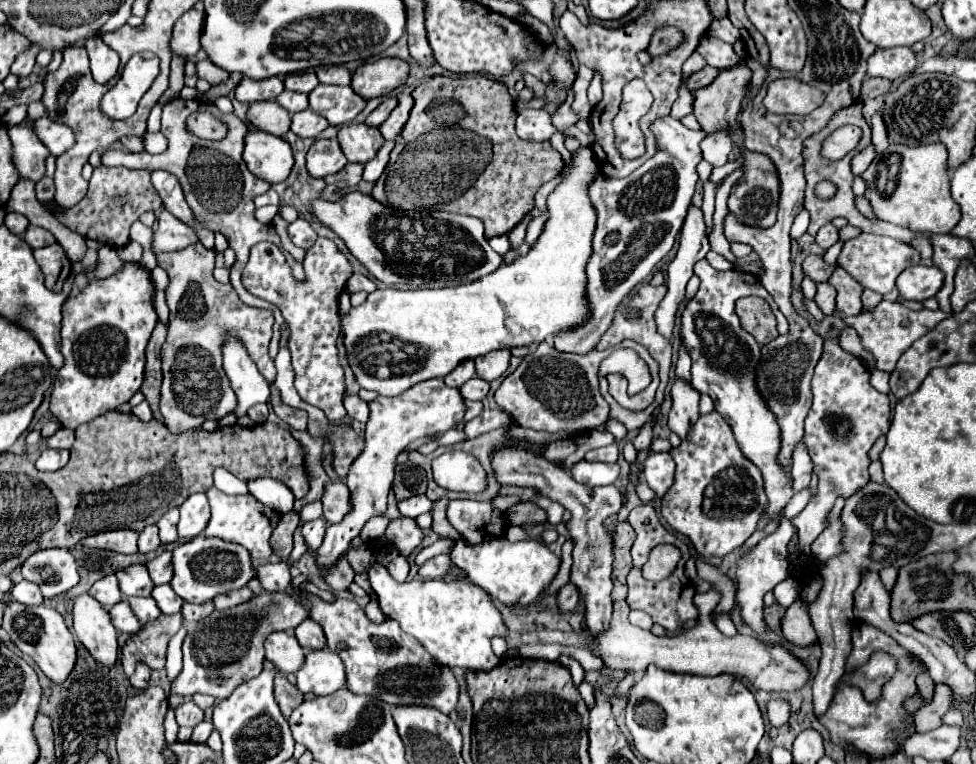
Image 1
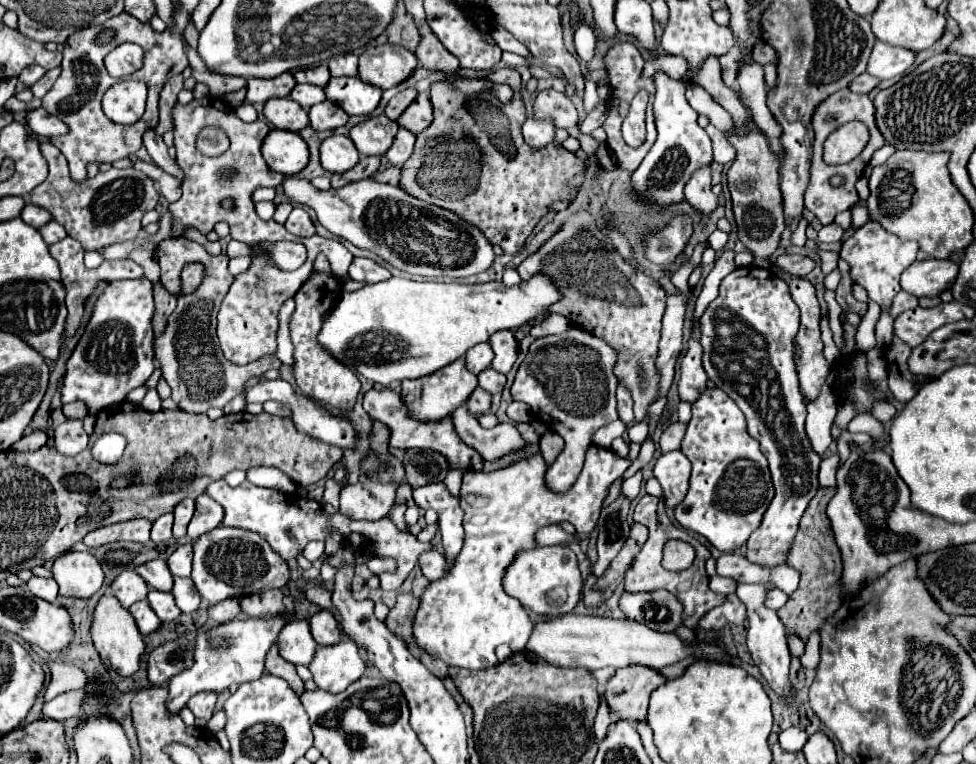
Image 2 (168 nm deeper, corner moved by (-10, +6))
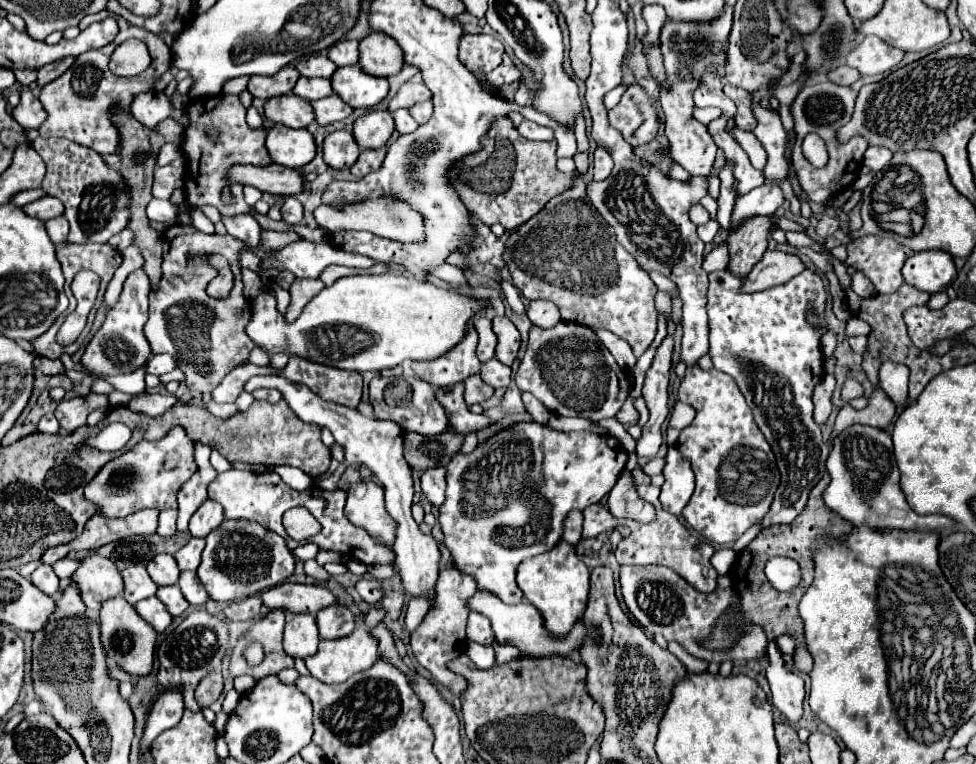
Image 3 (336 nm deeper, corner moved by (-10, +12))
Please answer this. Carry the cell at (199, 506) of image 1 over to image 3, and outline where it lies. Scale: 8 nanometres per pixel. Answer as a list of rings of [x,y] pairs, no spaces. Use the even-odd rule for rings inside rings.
[[[206,499],[190,519],[192,537],[206,537],[212,529],[216,529],[222,523],[222,519],[222,505],[212,499]]]

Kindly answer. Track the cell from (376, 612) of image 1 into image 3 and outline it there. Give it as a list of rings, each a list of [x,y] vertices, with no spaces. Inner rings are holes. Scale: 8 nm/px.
[[[374,605],[374,607],[370,607],[370,615],[366,617],[366,623],[362,623],[360,629],[354,629],[350,635],[340,637],[338,641],[320,641],[318,653],[314,653],[312,657],[306,659],[306,667],[310,669],[310,673],[318,681],[332,685],[332,683],[344,683],[354,673],[360,673],[360,671],[372,667],[378,657],[378,645],[376,645],[374,637],[370,637],[368,631],[384,617],[386,617],[386,609],[382,605]]]

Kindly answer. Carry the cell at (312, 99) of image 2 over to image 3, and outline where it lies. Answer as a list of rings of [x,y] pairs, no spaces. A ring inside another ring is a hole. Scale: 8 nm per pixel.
[[[300,77],[296,87],[294,87],[294,95],[306,99],[306,101],[314,101],[314,99],[324,99],[332,93],[330,87],[330,79],[308,79],[308,77]]]

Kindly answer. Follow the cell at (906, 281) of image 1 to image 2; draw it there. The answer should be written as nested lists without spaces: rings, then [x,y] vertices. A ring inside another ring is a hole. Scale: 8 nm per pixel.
[[[924,259],[924,261],[914,261],[902,273],[900,285],[904,291],[910,291],[916,297],[936,297],[952,287],[956,275],[958,275],[956,261]]]

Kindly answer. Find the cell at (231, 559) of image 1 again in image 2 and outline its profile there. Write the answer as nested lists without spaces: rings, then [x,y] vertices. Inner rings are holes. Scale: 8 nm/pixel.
[[[216,527],[194,543],[192,581],[208,605],[216,605],[228,597],[252,595],[266,589],[282,589],[290,579],[288,563],[272,551],[272,547],[248,529]]]

